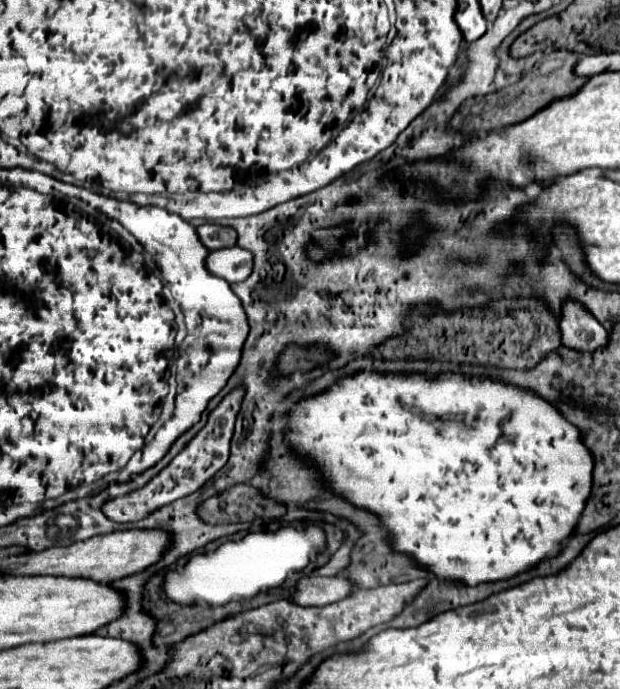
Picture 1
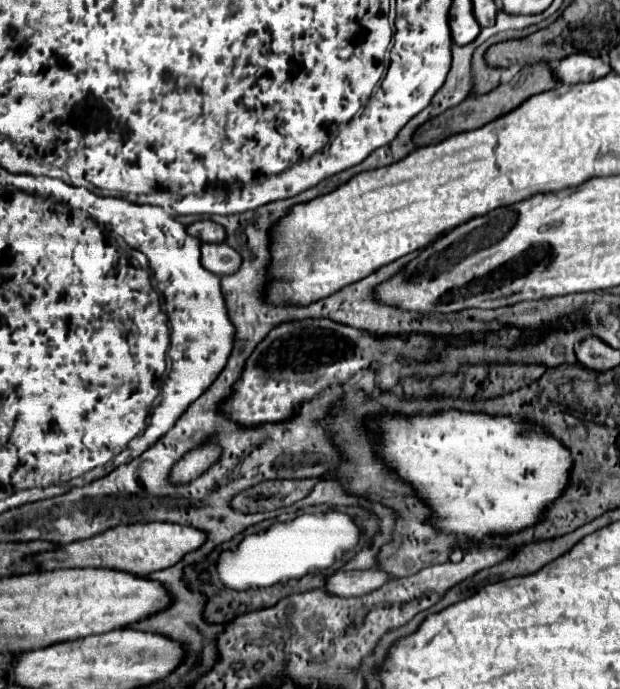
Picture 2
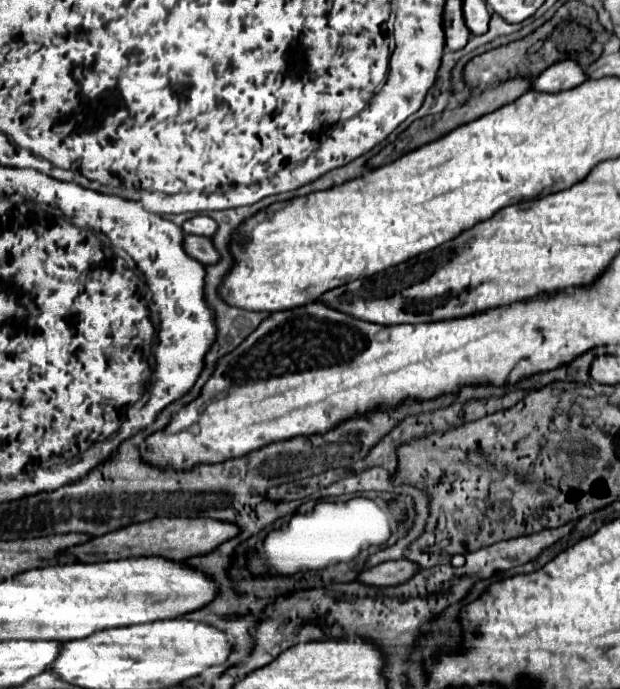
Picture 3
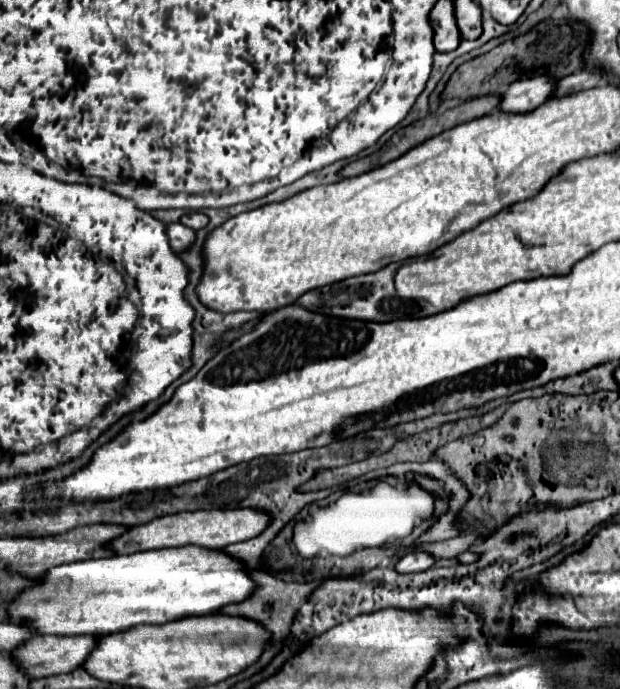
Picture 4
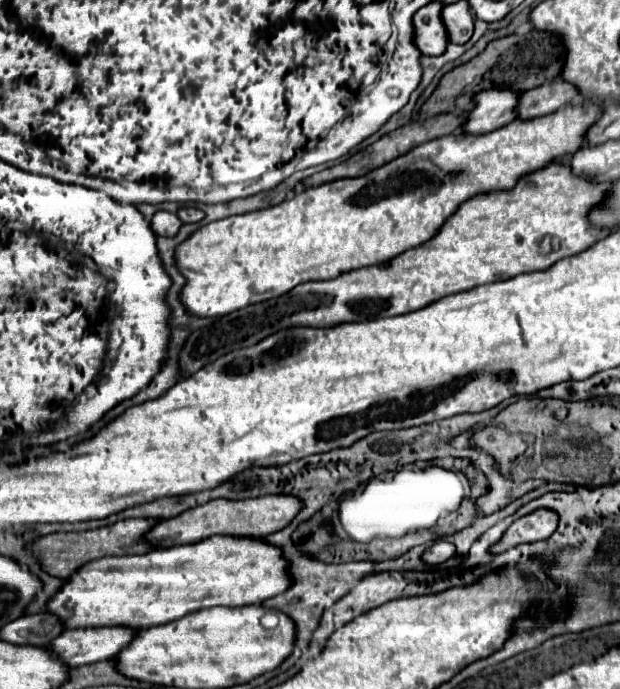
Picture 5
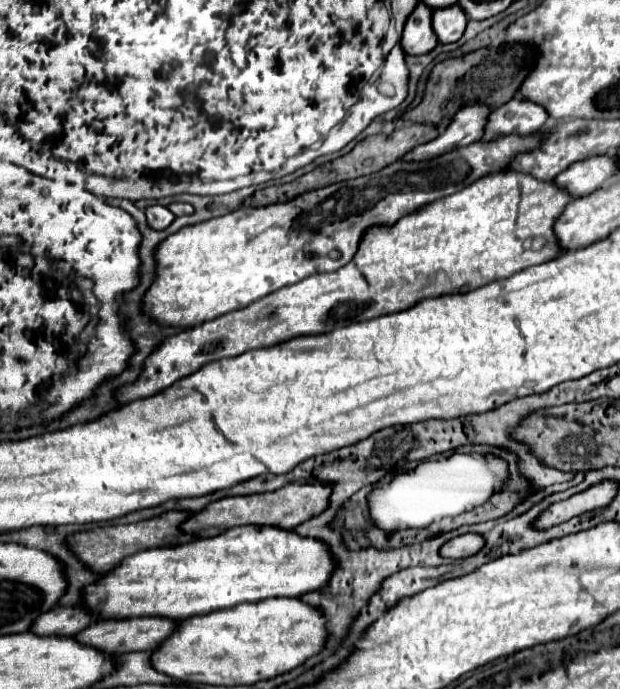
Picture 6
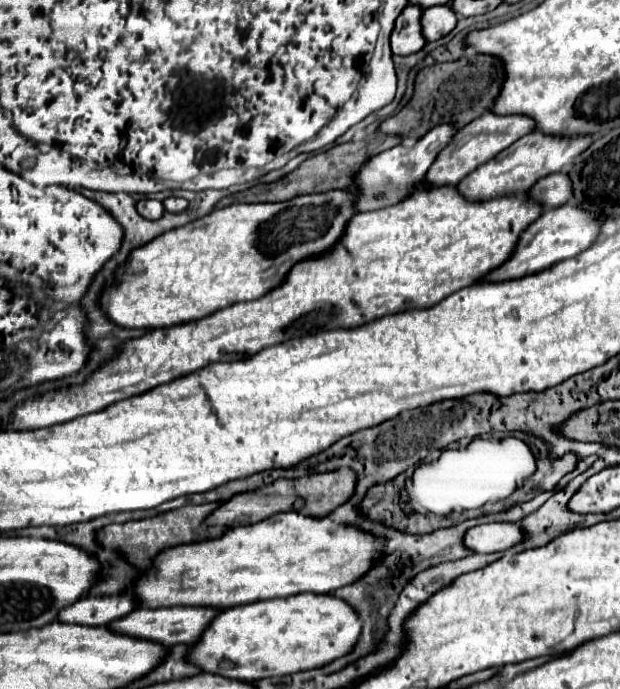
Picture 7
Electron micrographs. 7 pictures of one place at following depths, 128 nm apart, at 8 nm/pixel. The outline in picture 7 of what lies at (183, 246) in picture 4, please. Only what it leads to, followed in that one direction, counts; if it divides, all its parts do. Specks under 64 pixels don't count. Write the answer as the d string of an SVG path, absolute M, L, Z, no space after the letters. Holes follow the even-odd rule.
M140 200L136 204L136 208L138 208L140 216L144 216L148 220L158 220L164 214L164 206L158 200Z

